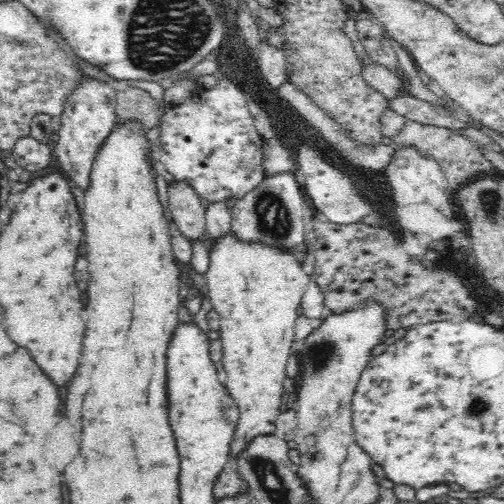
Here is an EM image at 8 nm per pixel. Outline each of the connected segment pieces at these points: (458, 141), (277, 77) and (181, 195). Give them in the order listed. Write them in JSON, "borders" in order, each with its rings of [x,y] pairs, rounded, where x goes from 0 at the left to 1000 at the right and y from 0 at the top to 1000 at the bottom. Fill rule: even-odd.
{"borders":[[[[810,236],[792,264],[774,270],[778,288],[784,294],[819,290],[831,298],[833,306],[859,313],[875,333],[883,355],[891,361],[887,377],[899,381],[933,349],[948,345],[948,339],[960,339],[964,345],[978,345],[988,339],[986,333],[962,315],[954,302],[954,292],[944,290],[937,276],[907,266],[905,256],[889,256],[873,250],[837,246]]],[[[528,77],[520,81],[512,95],[510,113],[512,143],[524,161],[540,175],[573,163],[575,155],[567,149],[567,113],[560,95],[534,89]]],[[[345,359],[333,375],[333,421],[357,464],[387,478],[407,464],[407,417],[413,401],[369,363]]]]}

